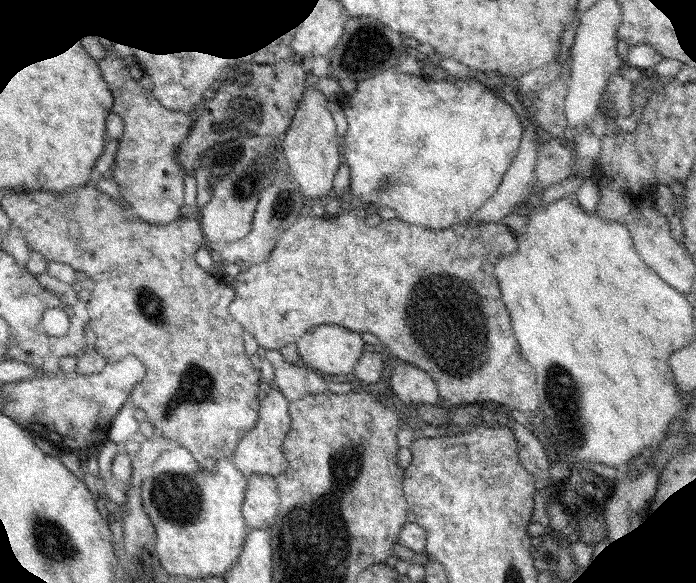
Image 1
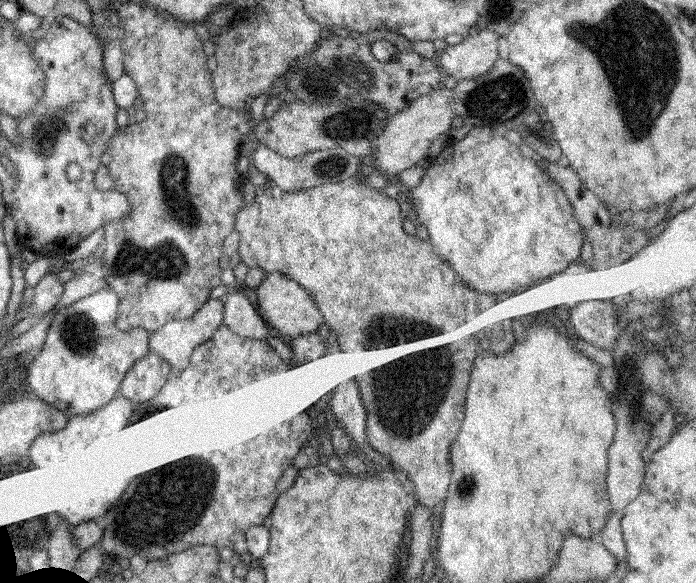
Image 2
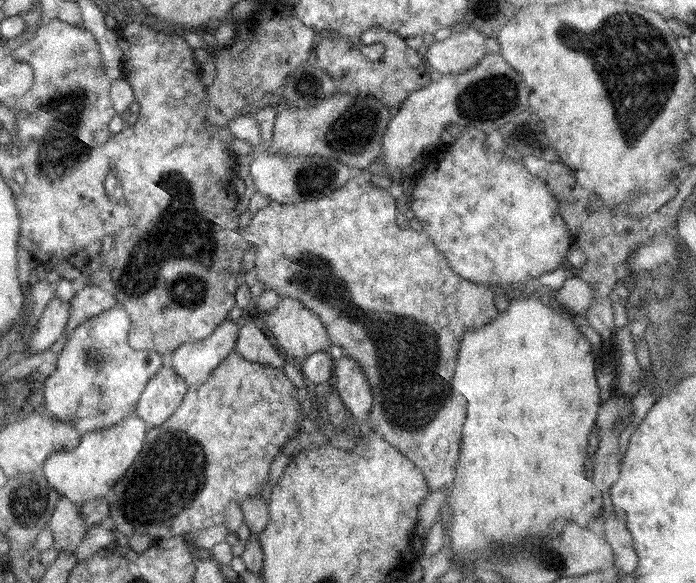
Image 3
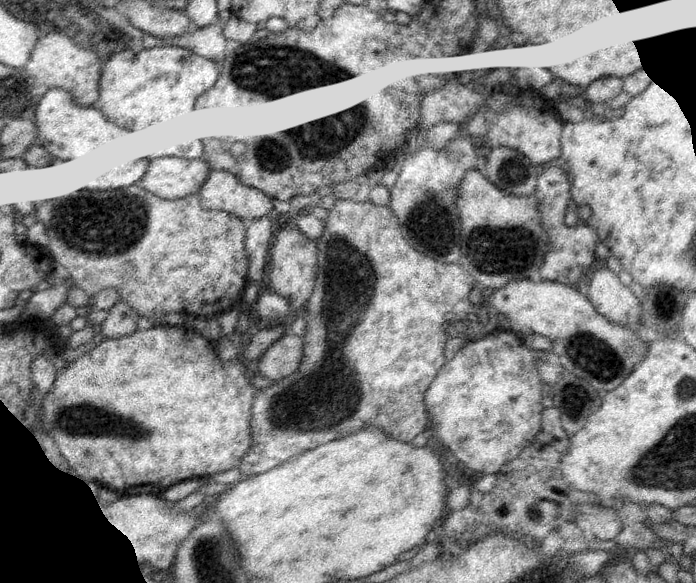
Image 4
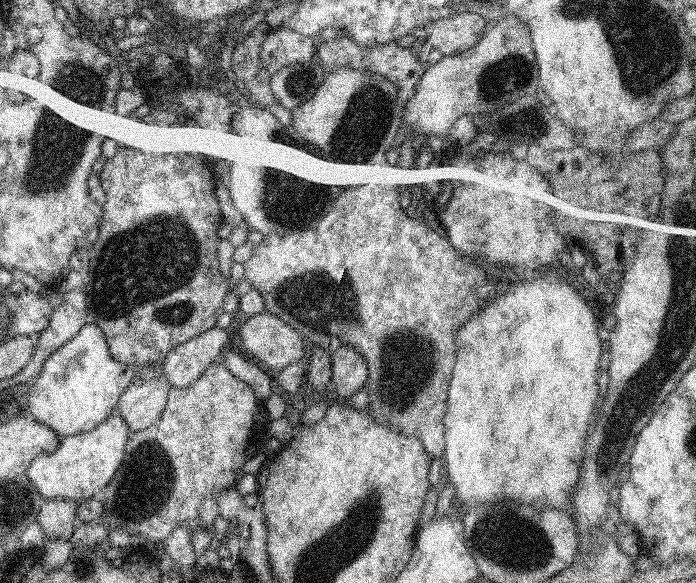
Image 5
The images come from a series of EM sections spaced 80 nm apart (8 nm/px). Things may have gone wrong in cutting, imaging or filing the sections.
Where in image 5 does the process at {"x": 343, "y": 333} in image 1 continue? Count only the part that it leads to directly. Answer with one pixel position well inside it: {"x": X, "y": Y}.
{"x": 273, "y": 342}

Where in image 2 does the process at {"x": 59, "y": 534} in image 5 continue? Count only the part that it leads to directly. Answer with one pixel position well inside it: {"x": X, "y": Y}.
{"x": 63, "y": 552}

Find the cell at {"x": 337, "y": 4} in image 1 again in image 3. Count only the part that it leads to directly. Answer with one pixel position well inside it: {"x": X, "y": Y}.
{"x": 466, "y": 47}

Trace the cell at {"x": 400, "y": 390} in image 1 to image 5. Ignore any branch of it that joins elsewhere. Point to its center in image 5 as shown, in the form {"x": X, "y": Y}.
{"x": 349, "y": 371}

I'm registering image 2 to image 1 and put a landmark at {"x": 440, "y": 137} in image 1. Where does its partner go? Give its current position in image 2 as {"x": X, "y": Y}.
{"x": 512, "y": 216}

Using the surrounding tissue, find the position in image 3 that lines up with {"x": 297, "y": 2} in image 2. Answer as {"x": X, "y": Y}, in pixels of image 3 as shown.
{"x": 296, "y": 15}

